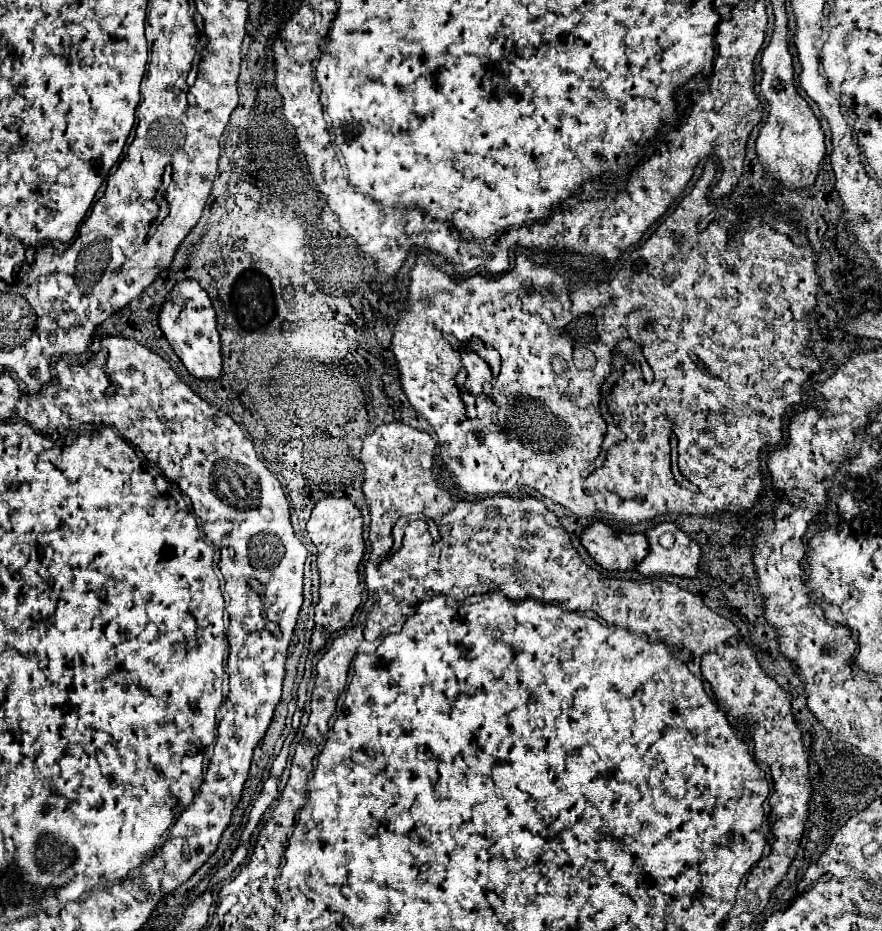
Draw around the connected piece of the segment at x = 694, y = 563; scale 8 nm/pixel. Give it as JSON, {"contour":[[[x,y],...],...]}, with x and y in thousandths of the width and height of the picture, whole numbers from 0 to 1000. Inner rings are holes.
{"contour":[[[751,561],[741,565],[732,576],[737,582],[737,593],[721,608],[721,612],[728,619],[732,621],[748,617],[773,619],[773,621],[791,619],[791,606],[796,593],[789,580],[780,578],[762,561]]]}

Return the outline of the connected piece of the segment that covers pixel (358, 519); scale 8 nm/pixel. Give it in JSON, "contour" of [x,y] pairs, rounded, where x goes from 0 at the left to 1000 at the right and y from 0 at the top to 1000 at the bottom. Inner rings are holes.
{"contour":[[[365,535],[347,563],[349,576],[361,591],[361,614],[363,614],[363,647],[356,655],[356,679],[351,690],[351,705],[370,694],[372,683],[381,675],[392,675],[410,644],[410,632],[406,623],[406,606],[413,595],[410,580],[410,552],[395,535]]]}

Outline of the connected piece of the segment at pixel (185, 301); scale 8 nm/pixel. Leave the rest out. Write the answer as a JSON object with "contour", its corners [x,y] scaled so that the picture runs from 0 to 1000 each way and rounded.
{"contour":[[[222,301],[202,303],[181,335],[181,352],[211,397],[229,408],[247,408],[252,404],[252,369],[245,354],[245,337],[236,316]]]}

